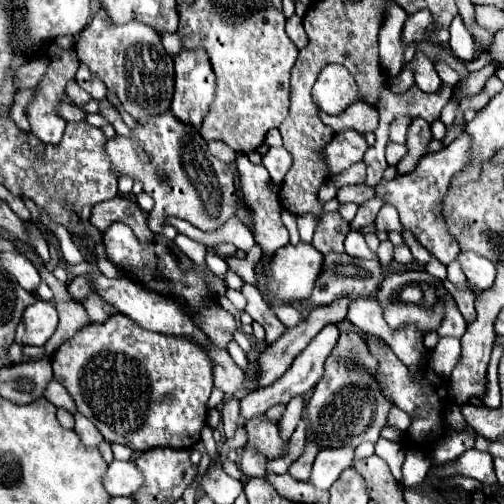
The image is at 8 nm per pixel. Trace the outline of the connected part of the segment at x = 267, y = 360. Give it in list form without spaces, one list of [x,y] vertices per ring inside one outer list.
[[[342,296],[342,298],[334,300],[334,302],[328,304],[328,306],[314,308],[298,326],[290,328],[276,344],[268,346],[268,348],[262,352],[260,360],[258,360],[260,366],[258,366],[258,380],[256,380],[256,386],[264,388],[264,386],[270,386],[272,382],[276,382],[276,380],[288,370],[288,366],[292,364],[292,360],[294,360],[294,358],[308,346],[308,342],[320,332],[320,328],[324,328],[326,324],[336,324],[336,322],[340,322],[340,320],[346,316],[346,310],[348,310],[348,306],[350,306],[352,300],[354,300],[354,298],[350,298],[350,296]]]

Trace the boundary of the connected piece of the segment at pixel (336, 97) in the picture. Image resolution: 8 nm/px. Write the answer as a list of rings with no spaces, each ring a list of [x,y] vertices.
[[[328,64],[312,88],[312,100],[326,114],[342,114],[350,104],[360,100],[360,94],[353,76],[344,66]]]

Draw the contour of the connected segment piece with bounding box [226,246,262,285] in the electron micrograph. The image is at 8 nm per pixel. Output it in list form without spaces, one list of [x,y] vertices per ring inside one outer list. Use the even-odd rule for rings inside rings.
[[[254,246],[244,259],[238,259],[234,256],[229,257],[226,262],[228,267],[237,273],[244,282],[256,285],[257,278],[255,275],[255,265],[260,262],[262,258],[262,248]]]

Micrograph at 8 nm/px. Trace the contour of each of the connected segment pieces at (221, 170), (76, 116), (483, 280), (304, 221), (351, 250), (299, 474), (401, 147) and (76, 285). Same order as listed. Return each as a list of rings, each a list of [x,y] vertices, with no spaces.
[[[172,110],[156,114],[156,116],[144,116],[144,118],[136,120],[136,124],[132,128],[132,136],[118,136],[116,134],[112,140],[106,142],[106,156],[110,158],[112,172],[116,176],[128,176],[132,180],[142,182],[144,192],[154,198],[156,206],[148,218],[148,226],[154,234],[162,232],[162,228],[166,224],[164,222],[166,216],[176,216],[176,218],[188,220],[192,226],[196,226],[204,232],[214,232],[222,224],[226,224],[230,218],[244,216],[246,206],[240,200],[240,196],[236,194],[232,168],[228,164],[224,164],[222,160],[216,160],[208,152],[208,144],[200,136],[200,132],[192,124],[184,124],[182,120],[178,120],[172,114]]]
[[[58,104],[56,106],[56,112],[60,112],[60,116],[64,118],[64,120],[68,120],[68,122],[80,122],[80,120],[84,120],[84,112],[82,110],[78,110],[76,106],[72,106],[72,104]]]
[[[458,254],[456,258],[462,266],[462,272],[466,274],[466,278],[470,280],[470,284],[478,290],[478,292],[484,292],[488,290],[492,284],[494,284],[494,278],[496,278],[496,268],[490,260],[482,258],[482,256],[476,256],[476,254]]]
[[[304,214],[297,217],[297,226],[301,241],[311,243],[318,220],[318,216],[314,216],[313,214]]]
[[[350,230],[348,236],[346,236],[346,254],[350,256],[356,256],[356,258],[366,258],[366,260],[378,260],[378,256],[368,248],[368,244],[364,242],[364,236],[362,232],[356,232]]]
[[[308,438],[304,454],[302,454],[296,462],[292,462],[292,464],[290,464],[288,474],[290,474],[292,478],[296,478],[296,480],[306,482],[306,480],[310,478],[310,470],[312,470],[312,462],[314,462],[316,454],[318,454],[318,444],[316,444],[312,438]]]
[[[388,142],[386,146],[386,160],[390,166],[396,166],[408,152],[408,146],[406,144],[394,144],[394,142]]]
[[[76,276],[70,284],[68,284],[68,294],[74,300],[84,300],[88,294],[92,292],[92,284],[88,276]]]

